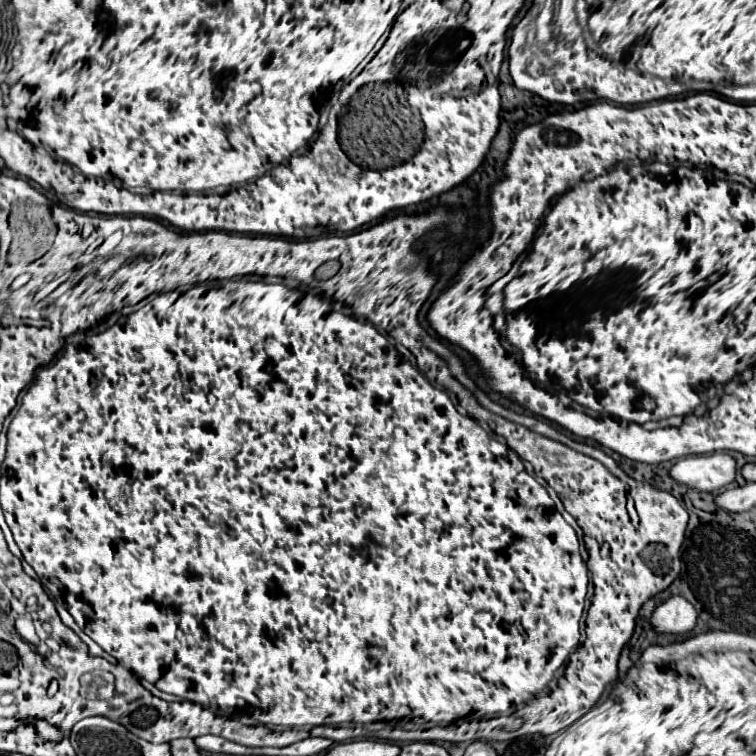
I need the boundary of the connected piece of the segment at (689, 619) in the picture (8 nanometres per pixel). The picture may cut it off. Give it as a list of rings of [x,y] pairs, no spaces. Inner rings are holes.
[[[671,595],[663,601],[649,617],[651,629],[657,635],[683,635],[695,627],[697,611],[695,607],[679,595]]]

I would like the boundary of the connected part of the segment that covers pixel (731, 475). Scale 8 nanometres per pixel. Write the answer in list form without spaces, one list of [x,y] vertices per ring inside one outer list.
[[[727,453],[685,457],[669,469],[669,477],[699,493],[711,493],[729,485],[737,475],[735,459]]]

